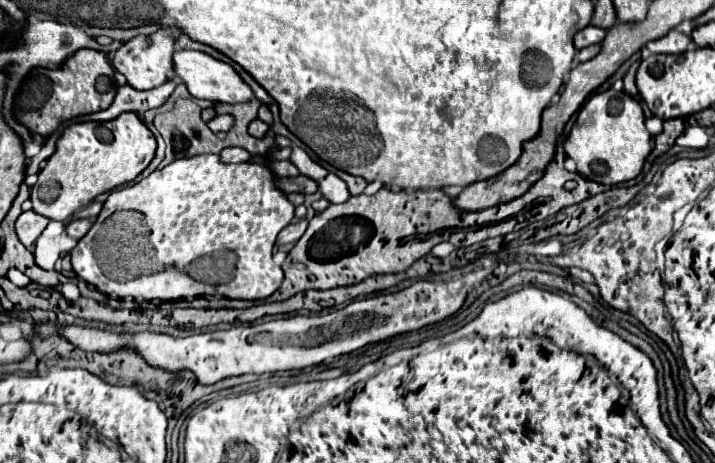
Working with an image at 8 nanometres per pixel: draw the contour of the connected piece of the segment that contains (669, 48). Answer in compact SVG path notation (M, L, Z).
M673 29L665 37L649 41L647 49L651 53L683 53L683 51L689 49L689 45L691 45L691 37L687 37L685 33Z

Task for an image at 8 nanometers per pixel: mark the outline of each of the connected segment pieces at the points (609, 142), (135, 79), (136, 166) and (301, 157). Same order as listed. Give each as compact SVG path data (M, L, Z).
M599 91L591 95L577 113L575 125L563 143L565 155L577 165L579 175L603 185L617 185L635 179L651 153L651 135L645 129L641 105L625 91Z
M159 29L157 33L145 37L133 37L131 41L123 43L117 51L115 57L111 59L111 65L117 73L121 73L127 81L127 85L131 85L133 89L153 89L161 83L165 83L171 73L173 73L173 51L175 51L175 41L173 37L165 37L165 31Z
M121 113L117 119L105 125L113 133L111 143L101 143L95 135L95 127L97 123L89 121L89 123L69 125L63 131L63 135L57 141L55 153L47 159L47 165L39 171L37 177L41 185L47 181L57 181L61 187L59 195L55 201L45 203L39 199L39 185L35 185L31 191L35 213L53 221L65 221L75 211L87 207L97 195L133 181L151 163L157 143L153 133L145 127L145 123L135 113Z
M291 147L291 157L289 161L299 169L301 175L313 179L313 181L321 181L327 175L327 169L321 167L317 161L313 161L301 147Z

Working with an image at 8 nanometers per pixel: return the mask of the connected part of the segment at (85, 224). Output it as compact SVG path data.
M77 219L77 221L73 221L69 227L67 227L67 233L73 237L73 239L81 239L89 229L91 229L91 225L93 225L93 219Z

